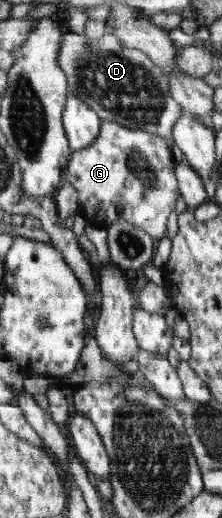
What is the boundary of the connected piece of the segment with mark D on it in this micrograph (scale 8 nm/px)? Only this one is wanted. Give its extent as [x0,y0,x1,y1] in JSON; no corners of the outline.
[59,31,181,143]

